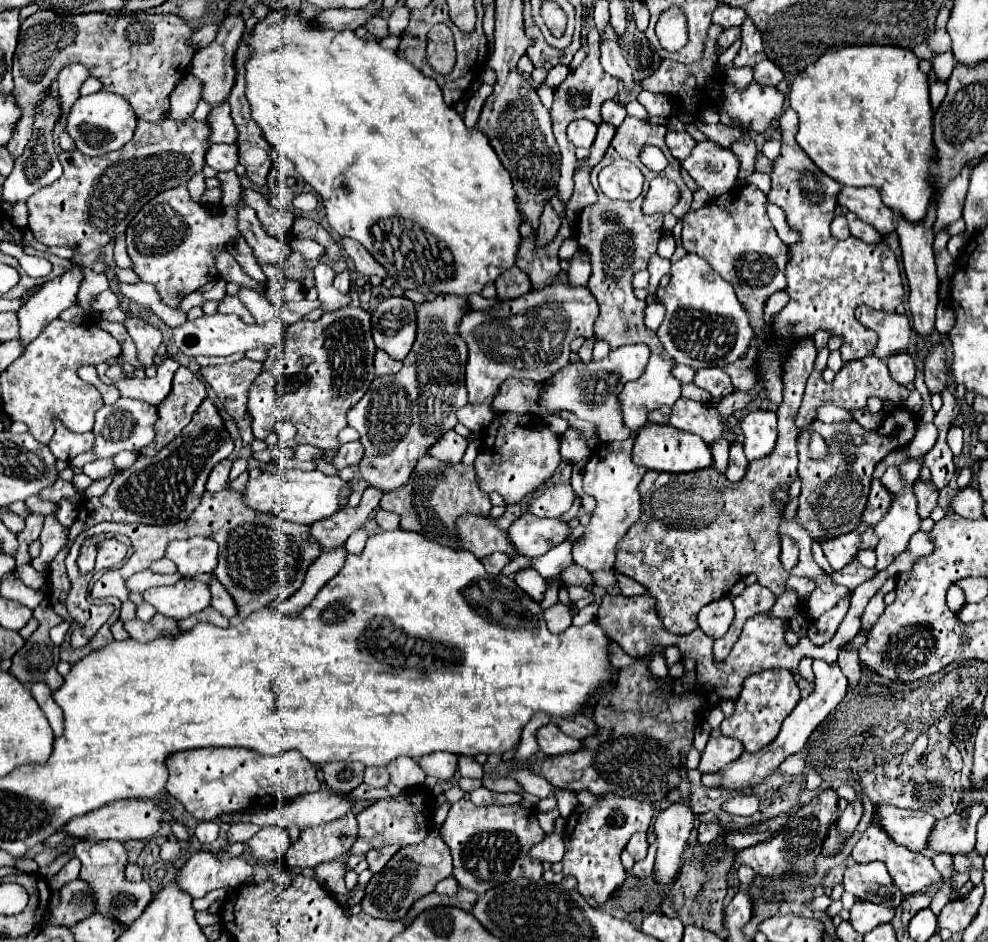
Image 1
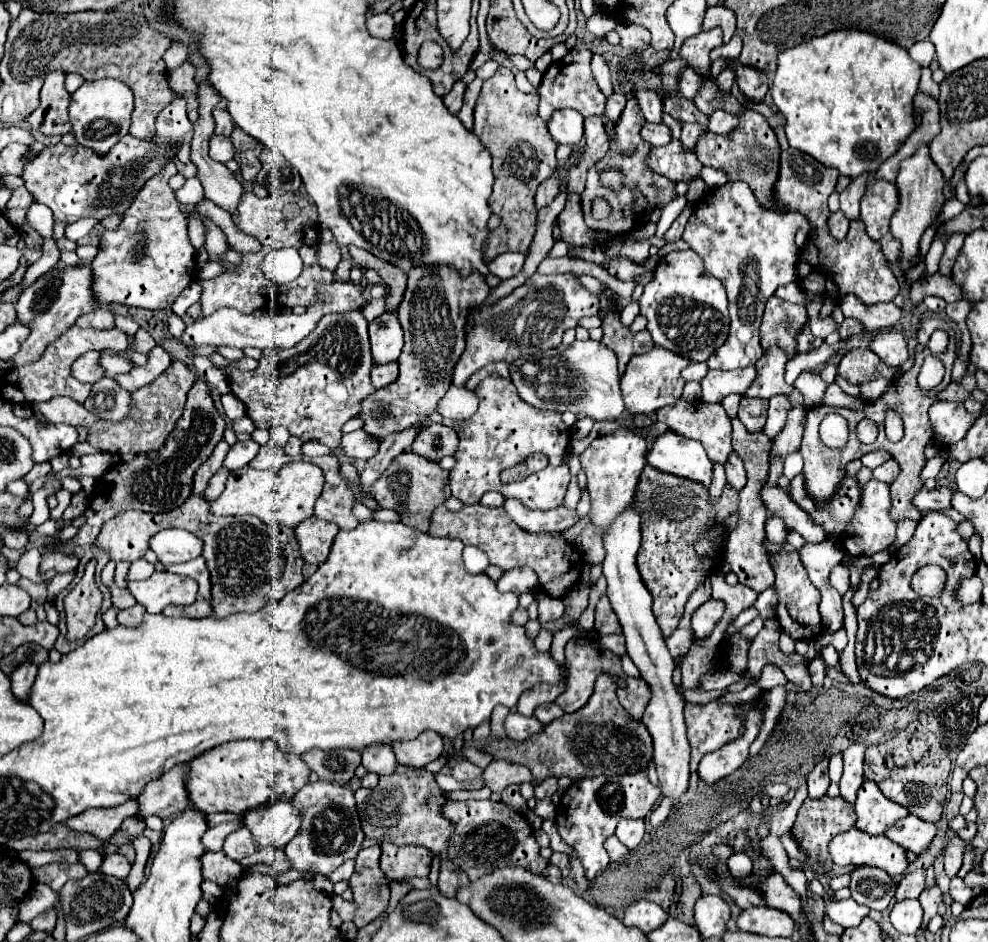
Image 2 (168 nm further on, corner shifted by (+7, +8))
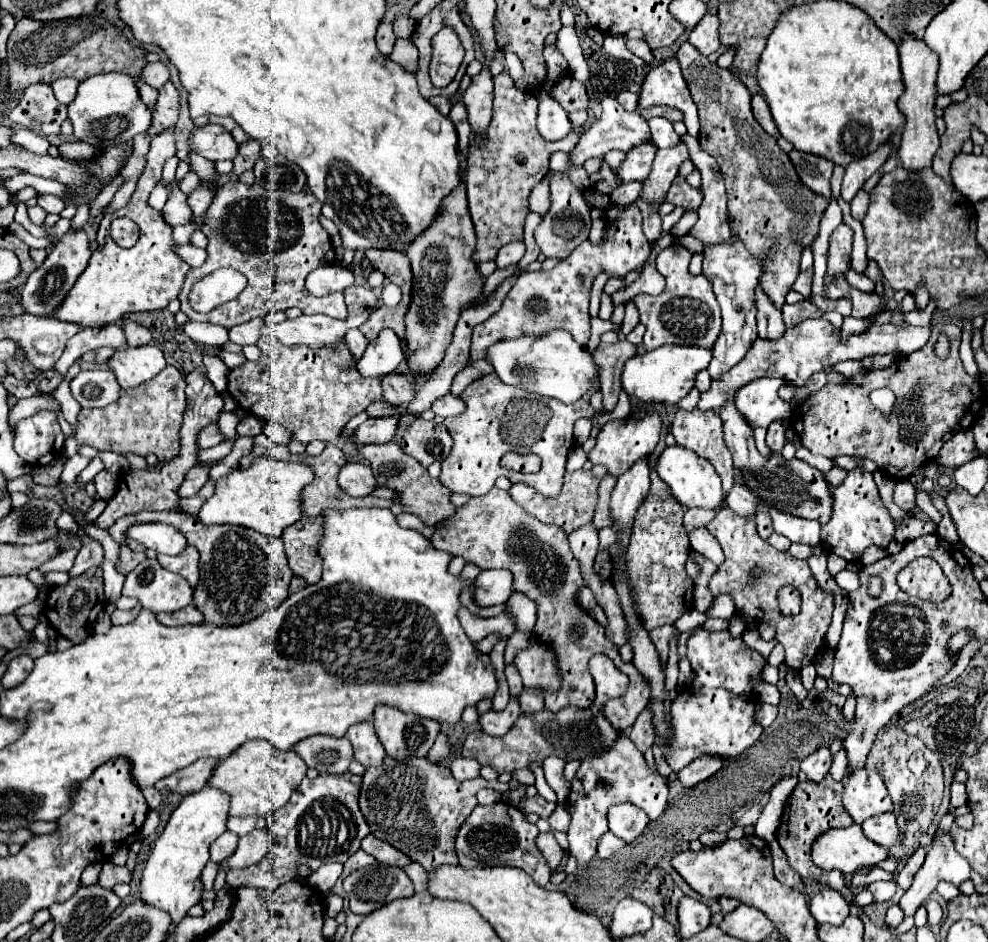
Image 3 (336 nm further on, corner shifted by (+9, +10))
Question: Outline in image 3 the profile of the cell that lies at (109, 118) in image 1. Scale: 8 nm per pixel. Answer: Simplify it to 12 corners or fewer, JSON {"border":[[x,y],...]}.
{"border":[[133,77],[85,79],[69,103],[79,141],[111,147],[147,131]]}

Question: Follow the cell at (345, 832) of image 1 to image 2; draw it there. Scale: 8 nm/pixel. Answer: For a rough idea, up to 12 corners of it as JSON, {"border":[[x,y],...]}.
{"border":[[327,781],[285,845],[297,871],[329,875],[363,841],[351,789]]}

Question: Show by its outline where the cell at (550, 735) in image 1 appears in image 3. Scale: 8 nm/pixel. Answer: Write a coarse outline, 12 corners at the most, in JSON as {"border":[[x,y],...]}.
{"border":[[511,695],[503,711],[479,715],[483,733],[501,737],[521,715]]}

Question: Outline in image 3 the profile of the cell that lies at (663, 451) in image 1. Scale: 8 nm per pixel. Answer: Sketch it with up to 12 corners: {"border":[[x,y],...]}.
{"border":[[667,447],[657,473],[687,509],[719,509],[725,493],[709,461]]}

